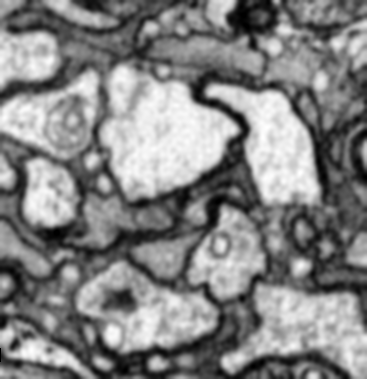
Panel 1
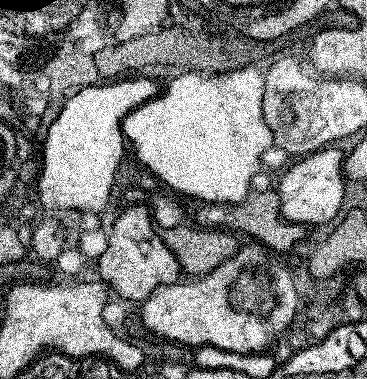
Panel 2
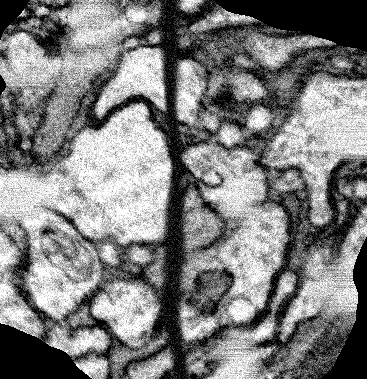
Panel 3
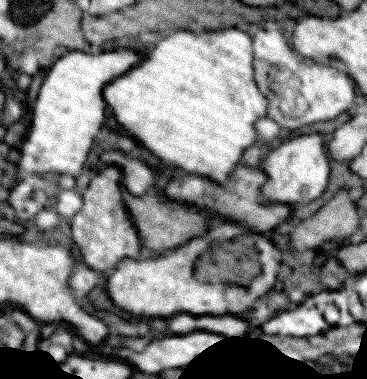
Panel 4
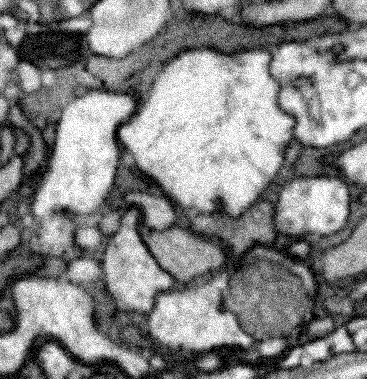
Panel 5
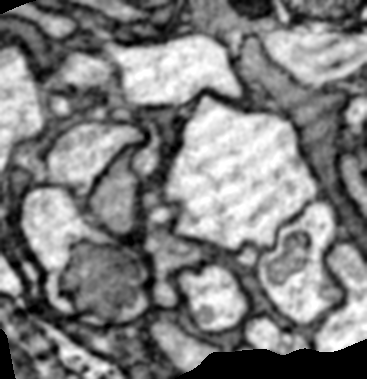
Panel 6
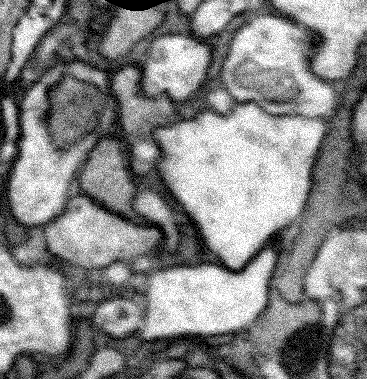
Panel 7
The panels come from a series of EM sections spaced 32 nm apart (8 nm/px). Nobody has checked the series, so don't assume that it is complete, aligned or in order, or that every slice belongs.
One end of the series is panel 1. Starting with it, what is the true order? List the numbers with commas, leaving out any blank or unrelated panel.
1, 3, 2, 4, 7, 6, 5

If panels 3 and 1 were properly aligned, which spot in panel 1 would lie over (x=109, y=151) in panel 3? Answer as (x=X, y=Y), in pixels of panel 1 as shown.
(x=183, y=120)

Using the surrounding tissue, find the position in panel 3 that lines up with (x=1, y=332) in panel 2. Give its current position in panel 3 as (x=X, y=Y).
(x=361, y=81)

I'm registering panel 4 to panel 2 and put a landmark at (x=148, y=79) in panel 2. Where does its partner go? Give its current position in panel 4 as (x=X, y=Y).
(x=134, y=48)

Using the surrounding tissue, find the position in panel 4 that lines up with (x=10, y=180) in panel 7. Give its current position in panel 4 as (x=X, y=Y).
(x=153, y=316)

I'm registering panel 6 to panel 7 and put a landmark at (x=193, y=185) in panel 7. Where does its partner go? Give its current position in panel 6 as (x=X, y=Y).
(x=191, y=182)

